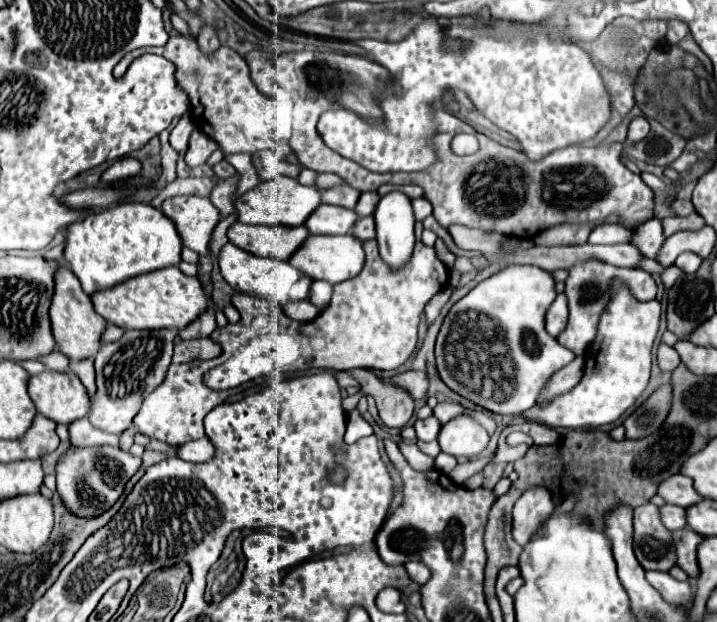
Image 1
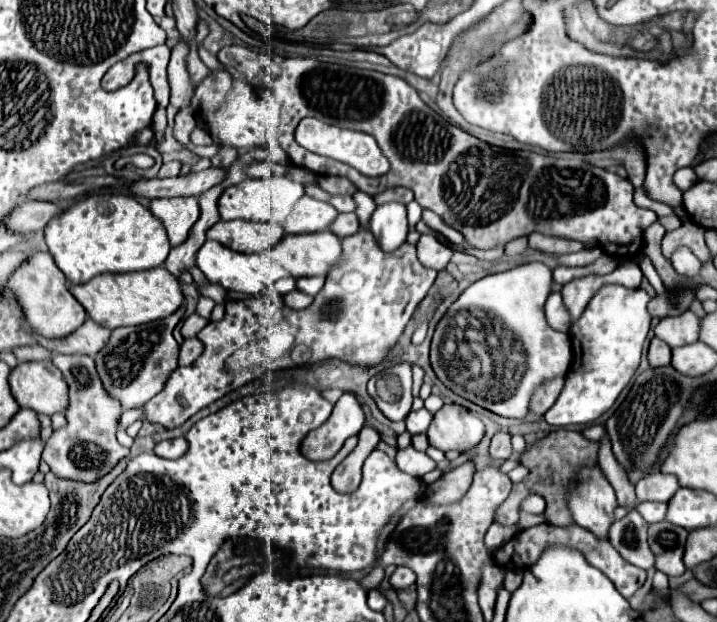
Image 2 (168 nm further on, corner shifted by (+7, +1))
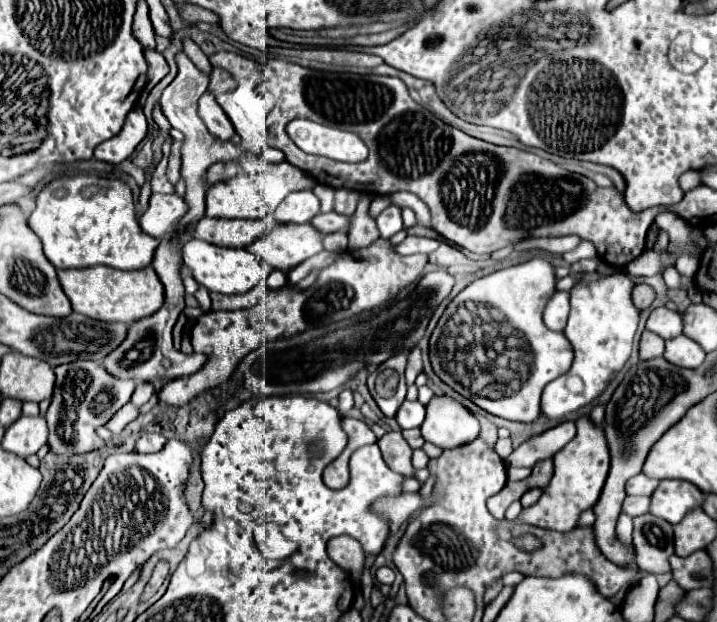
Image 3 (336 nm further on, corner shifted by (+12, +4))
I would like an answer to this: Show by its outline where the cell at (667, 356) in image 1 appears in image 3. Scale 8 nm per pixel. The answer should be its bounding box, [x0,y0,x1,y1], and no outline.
[640,331,664,361]

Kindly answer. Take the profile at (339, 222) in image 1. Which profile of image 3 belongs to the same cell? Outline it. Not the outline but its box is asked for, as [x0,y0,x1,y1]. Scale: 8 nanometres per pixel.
[274,191,318,223]

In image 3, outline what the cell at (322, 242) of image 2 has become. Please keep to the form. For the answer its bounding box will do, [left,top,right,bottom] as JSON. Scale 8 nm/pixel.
[246,223,322,273]

